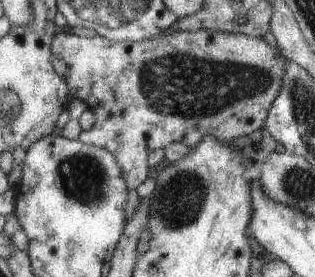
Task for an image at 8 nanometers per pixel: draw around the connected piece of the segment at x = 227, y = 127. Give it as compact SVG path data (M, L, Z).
M73 26L70 29L71 33L64 32L64 28L54 33L49 49L50 64L66 83L70 98L79 99L94 113L93 127L80 131L77 139L88 146L108 150L121 167L126 186L130 189L147 178L148 150L164 148L170 142L178 142L191 149L205 134L225 143L242 134L250 134L263 126L266 114L277 98L278 90L281 90L286 59L278 47L272 48L258 37L198 29L166 32L144 44L141 41L114 42L88 28Z

